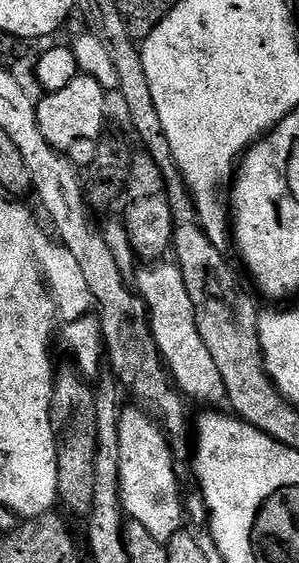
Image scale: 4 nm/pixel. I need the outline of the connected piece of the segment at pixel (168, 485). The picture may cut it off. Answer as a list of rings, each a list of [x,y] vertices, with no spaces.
[[[125,408],[120,415],[120,422],[118,423],[118,459],[120,460],[120,501],[124,504],[124,512],[131,520],[142,523],[142,527],[146,527],[146,531],[150,531],[150,535],[154,535],[154,539],[158,539],[158,543],[167,546],[170,539],[174,539],[174,535],[181,532],[186,525],[186,505],[182,500],[182,493],[180,497],[180,481],[176,478],[176,469],[172,463],[174,462],[174,454],[171,445],[168,444],[168,438],[164,436],[164,430],[160,428],[159,424],[154,420],[152,413],[145,411],[143,408],[138,409]]]

